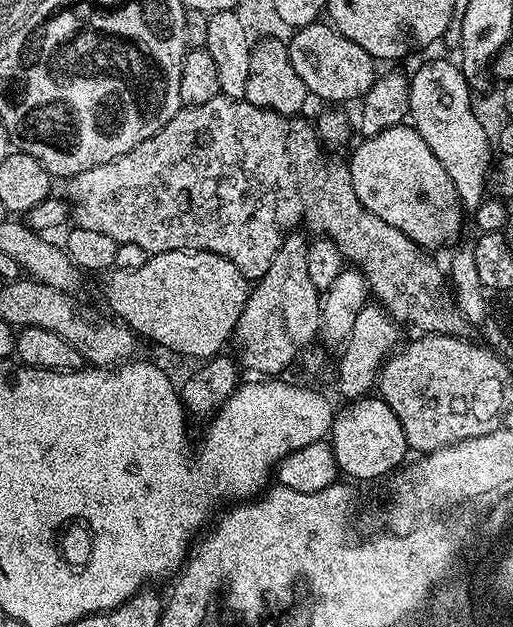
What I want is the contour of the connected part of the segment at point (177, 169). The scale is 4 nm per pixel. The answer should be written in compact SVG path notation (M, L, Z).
M220 93L213 100L206 101L205 104L183 106L173 116L173 120L169 120L169 124L165 124L156 134L149 136L149 140L141 140L141 144L137 144L137 148L129 148L129 152L125 152L105 164L97 164L85 172L72 176L66 183L67 195L65 198L69 203L69 214L75 226L90 228L92 232L105 232L105 236L113 236L113 240L117 240L119 244L137 244L137 248L145 248L148 255L164 254L174 250L207 250L211 254L216 254L233 264L237 264L237 268L248 280L257 280L265 272L269 272L273 258L277 256L283 241L298 227L295 225L303 218L304 224L312 230L313 235L328 238L343 253L344 259L352 267L358 269L367 282L374 301L382 306L396 322L400 324L408 322L409 325L419 329L416 331L428 334L466 335L469 323L458 310L455 294L444 267L439 267L427 255L430 253L413 240L409 240L409 236L405 236L405 232L393 228L393 224L385 224L385 220L381 220L381 216L377 216L369 208L365 208L365 204L361 204L361 200L357 200L357 192L353 192L350 165L344 159L342 162L339 158L330 158L329 155L323 154L323 150L325 151L325 146L320 139L318 129L312 123L310 126L303 119L303 116L278 114L272 110L254 106L242 98L227 98Z

